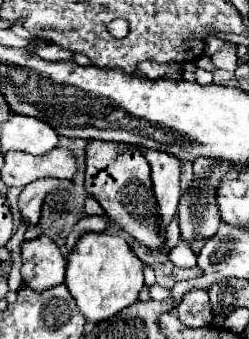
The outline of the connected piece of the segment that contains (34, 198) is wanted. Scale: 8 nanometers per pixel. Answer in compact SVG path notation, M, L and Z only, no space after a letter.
M36 179L24 187L24 191L18 197L18 211L22 219L28 223L28 227L34 227L38 223L44 195L62 185L66 185L66 189L72 187L70 181L60 181L60 179Z

